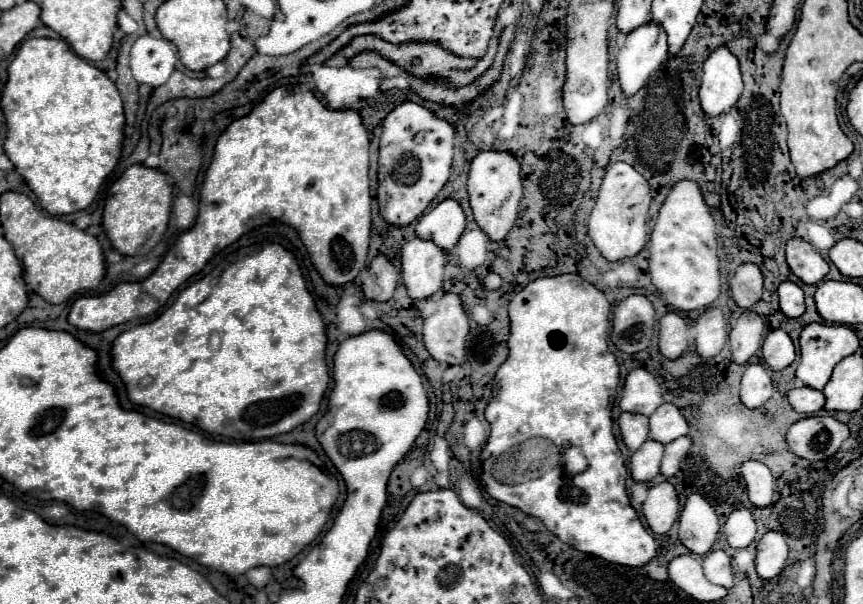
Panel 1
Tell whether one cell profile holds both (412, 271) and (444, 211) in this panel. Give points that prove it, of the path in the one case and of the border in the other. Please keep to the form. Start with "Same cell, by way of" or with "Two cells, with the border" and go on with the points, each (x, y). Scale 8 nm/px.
Two cells, with the border (416, 237), (419, 237), (421, 240), (428, 240), (434, 242), (439, 248), (443, 249), (443, 252), (450, 254)

